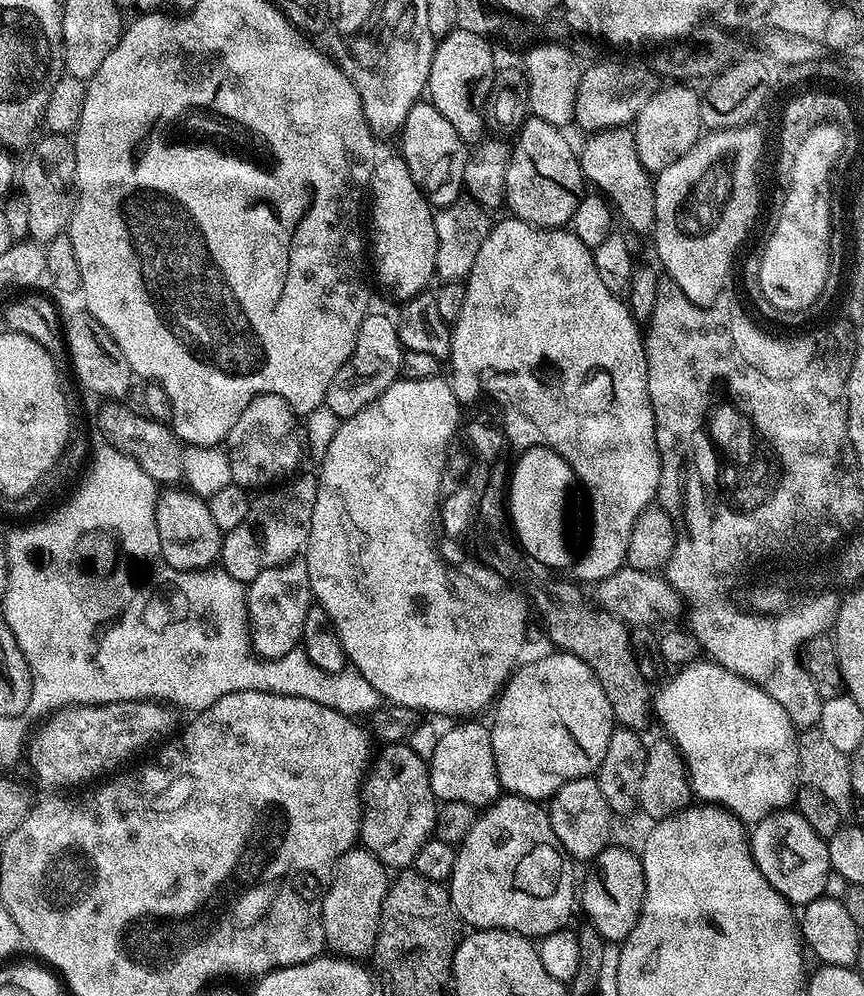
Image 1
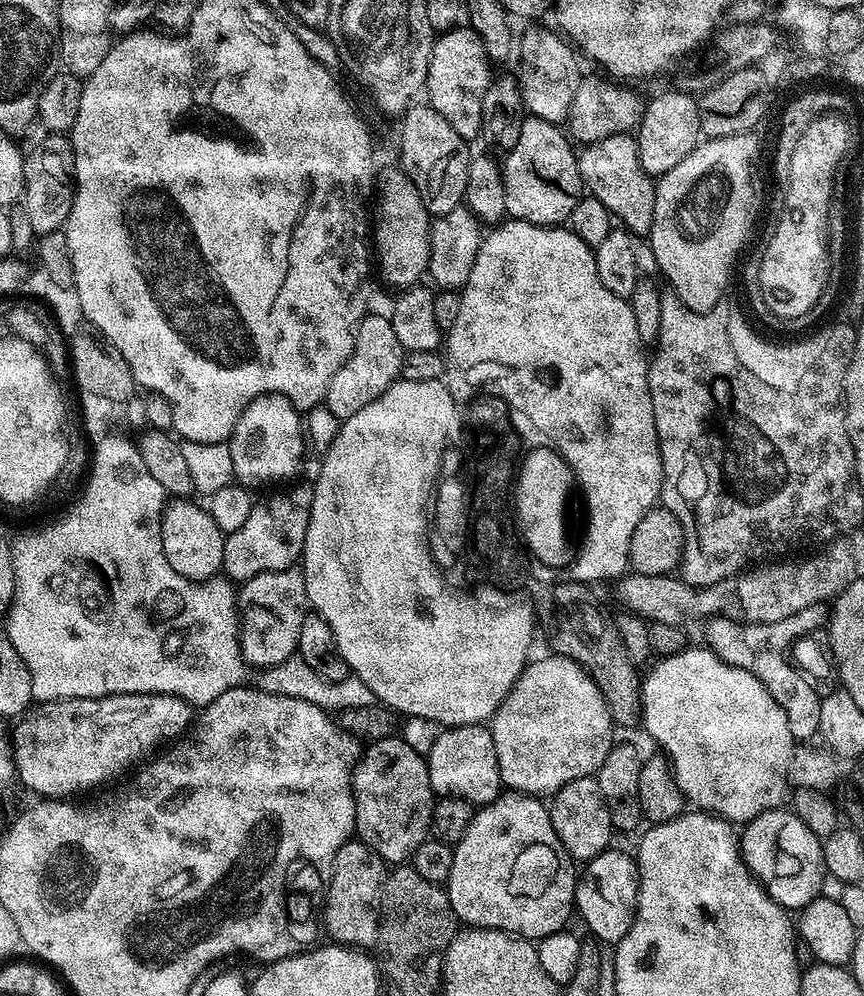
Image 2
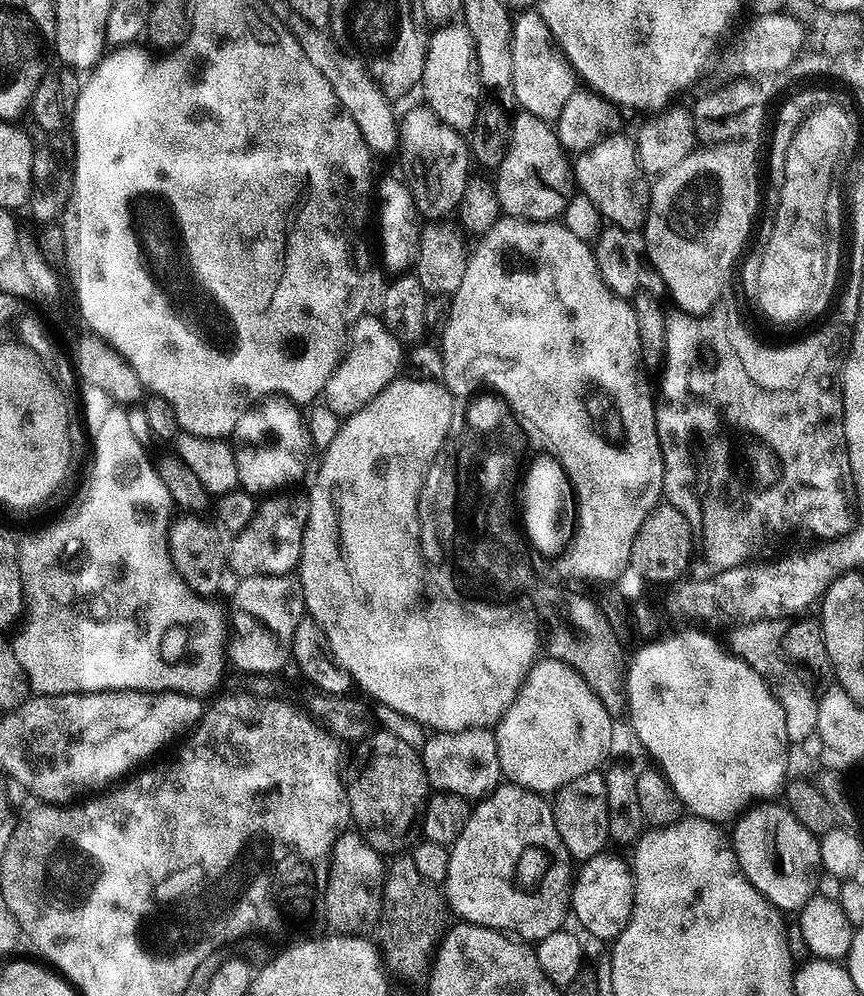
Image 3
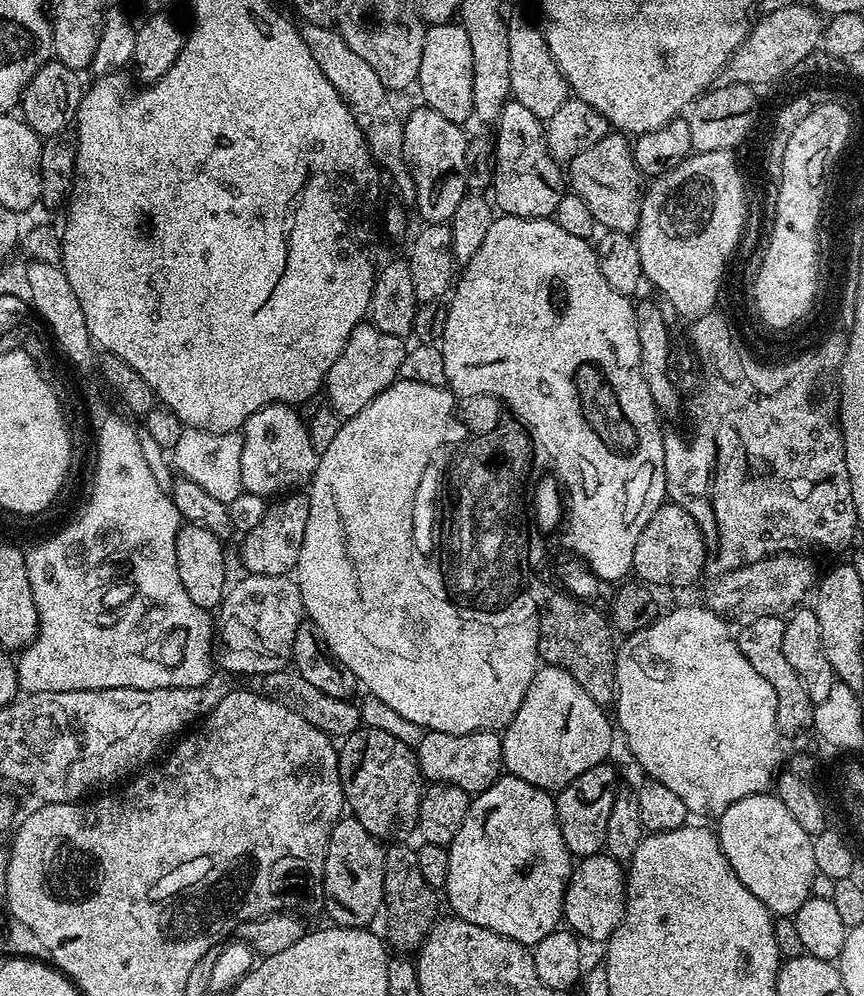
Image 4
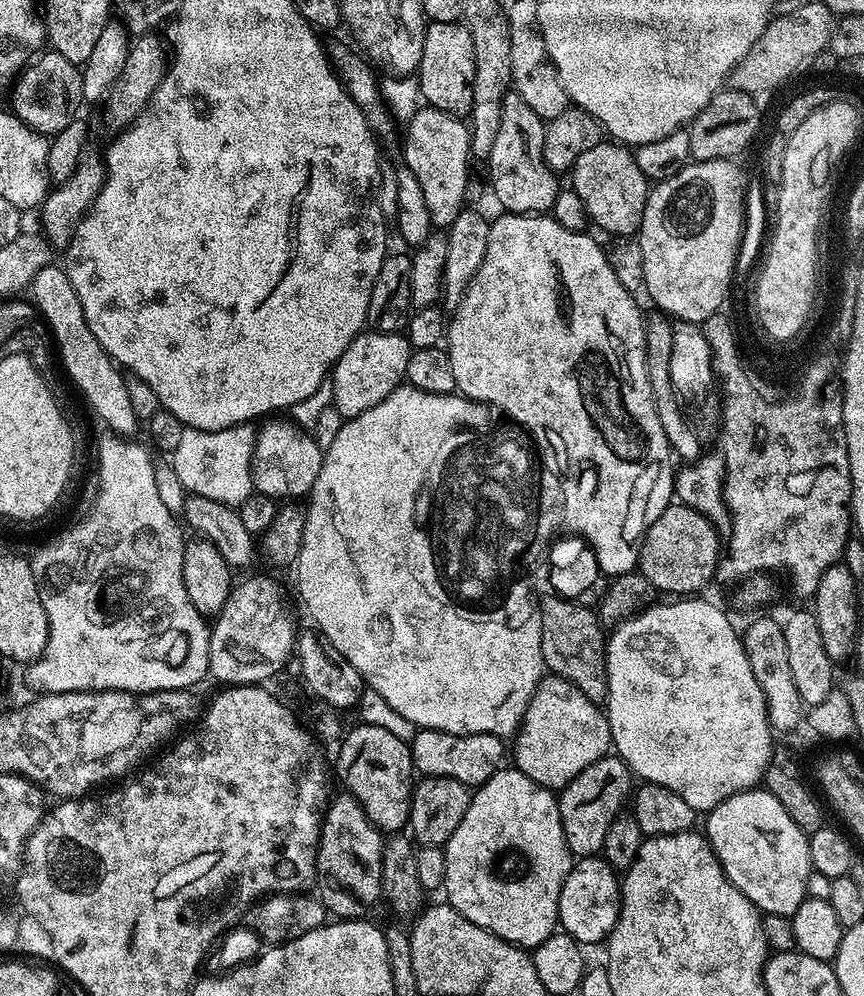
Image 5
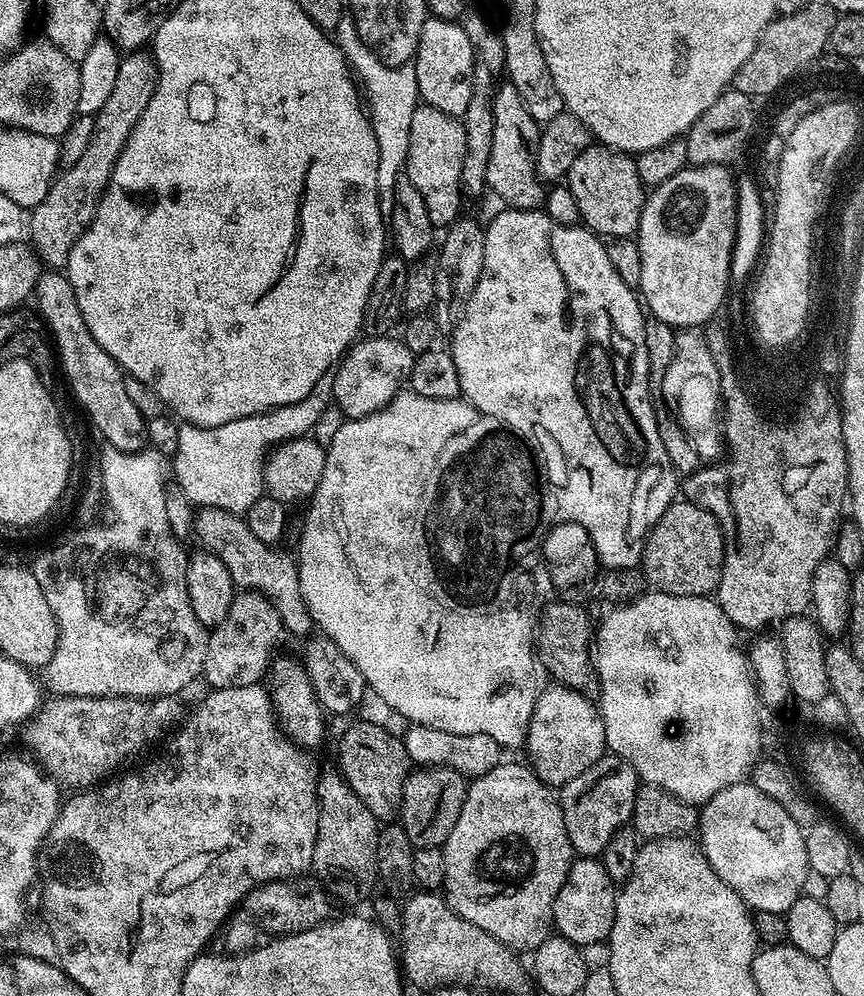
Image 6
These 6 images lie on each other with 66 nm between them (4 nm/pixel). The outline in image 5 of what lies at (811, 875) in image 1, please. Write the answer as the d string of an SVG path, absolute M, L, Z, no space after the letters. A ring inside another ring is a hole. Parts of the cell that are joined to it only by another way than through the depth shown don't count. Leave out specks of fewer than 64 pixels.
M749 790L739 792L730 798L726 798L707 813L708 829L706 835L709 844L712 845L714 854L719 858L724 872L730 878L734 886L738 886L740 893L756 905L761 913L772 916L784 916L790 918L798 910L798 906L808 896L808 875L812 873L812 859L810 858L810 846L808 845L809 833L803 832L786 814L782 802L774 798L766 790Z

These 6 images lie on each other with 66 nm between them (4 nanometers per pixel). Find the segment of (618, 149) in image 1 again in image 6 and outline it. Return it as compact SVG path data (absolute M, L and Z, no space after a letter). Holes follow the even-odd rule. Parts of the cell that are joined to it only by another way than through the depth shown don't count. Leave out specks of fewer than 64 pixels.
M599 142L589 143L574 166L570 166L566 186L578 201L583 227L601 238L632 238L640 229L646 186L638 178L638 166L627 152L618 152Z

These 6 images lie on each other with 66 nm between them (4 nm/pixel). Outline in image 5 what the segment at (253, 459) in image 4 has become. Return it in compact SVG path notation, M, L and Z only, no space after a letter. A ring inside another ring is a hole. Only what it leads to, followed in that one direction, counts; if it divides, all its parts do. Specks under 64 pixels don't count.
M276 420L256 433L256 445L252 451L252 487L257 493L273 498L307 497L318 478L324 453L311 434L285 420Z

